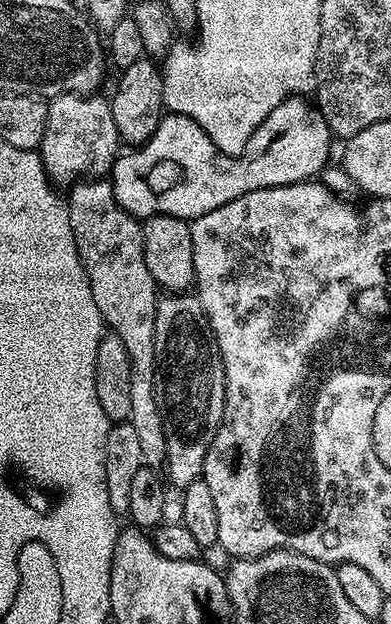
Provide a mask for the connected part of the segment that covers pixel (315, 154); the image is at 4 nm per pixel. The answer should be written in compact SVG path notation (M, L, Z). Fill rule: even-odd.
M295 95L278 104L253 133L239 157L221 152L207 132L190 117L165 114L142 149L145 159L155 161L154 164L146 165L136 149L119 154L114 161L110 172L114 198L122 210L140 221L160 214L191 221L248 191L297 185L319 176L329 164L332 134L318 109L306 101L309 100ZM168 169L170 185L154 187L156 175L168 177Z

